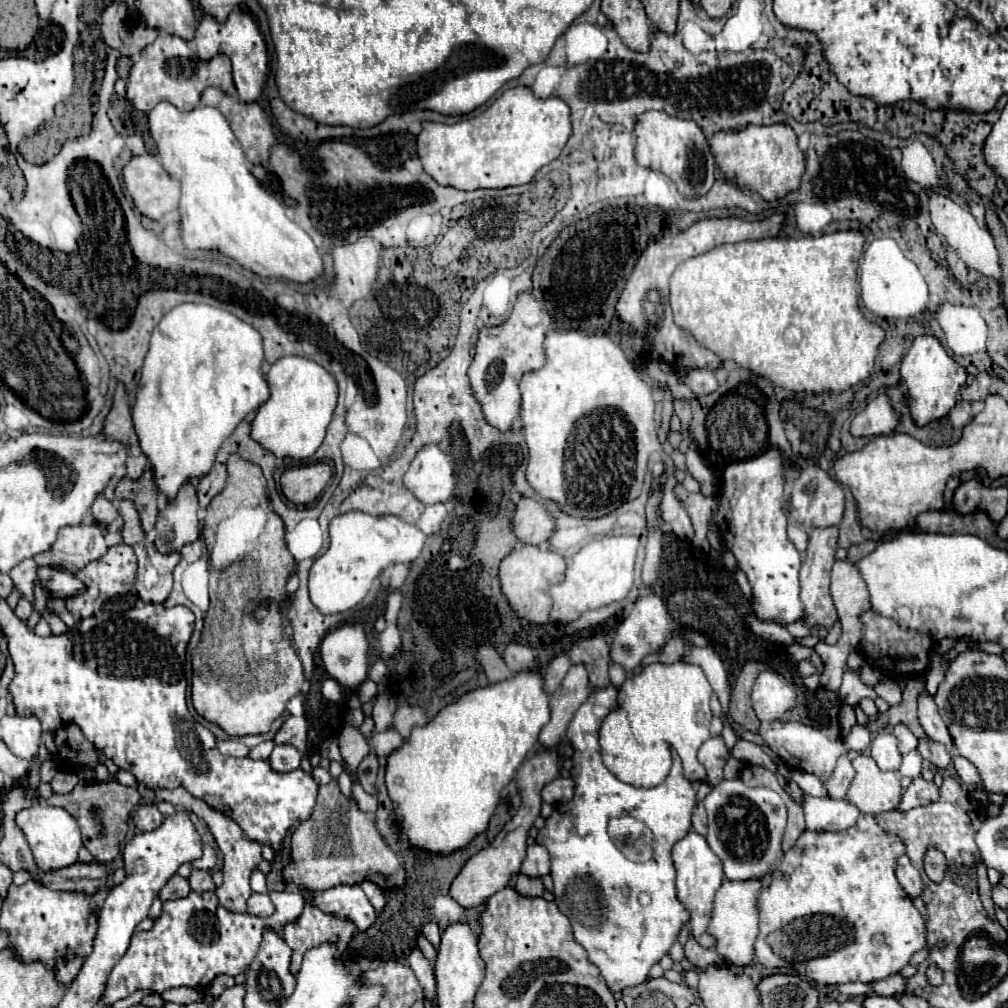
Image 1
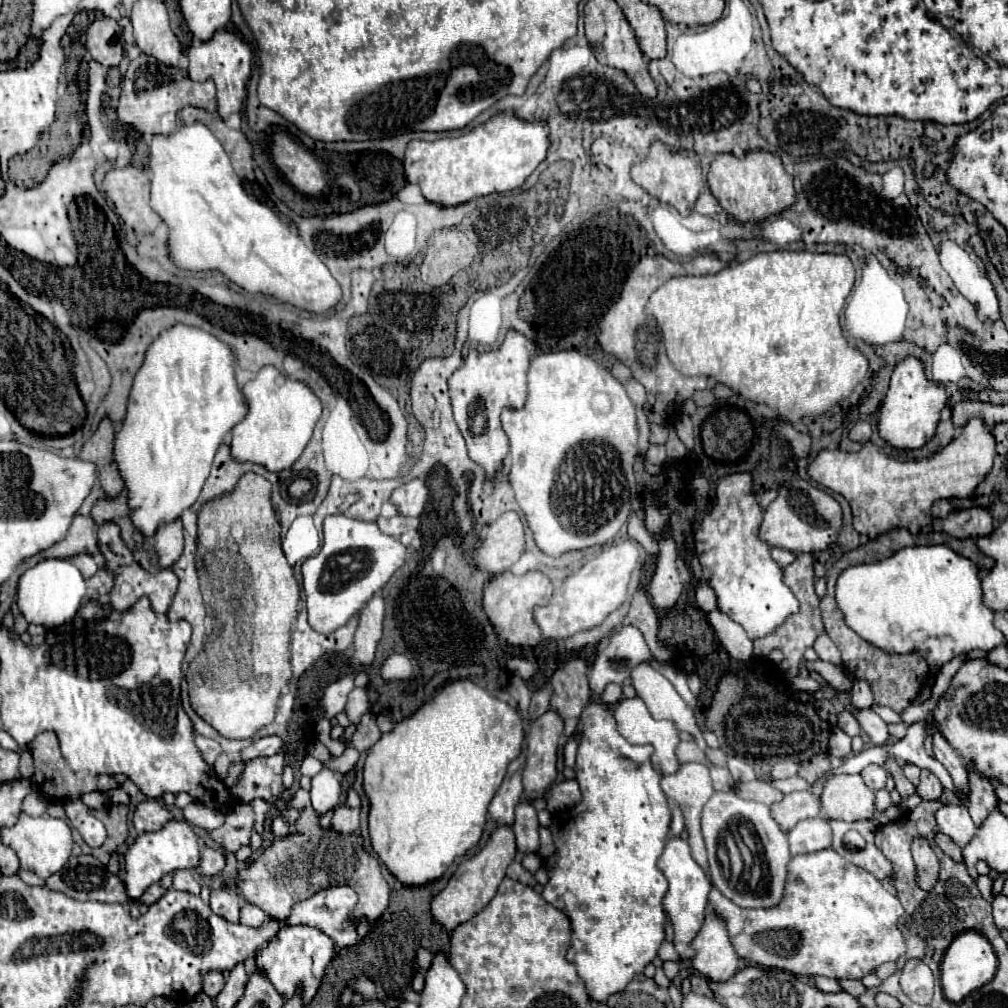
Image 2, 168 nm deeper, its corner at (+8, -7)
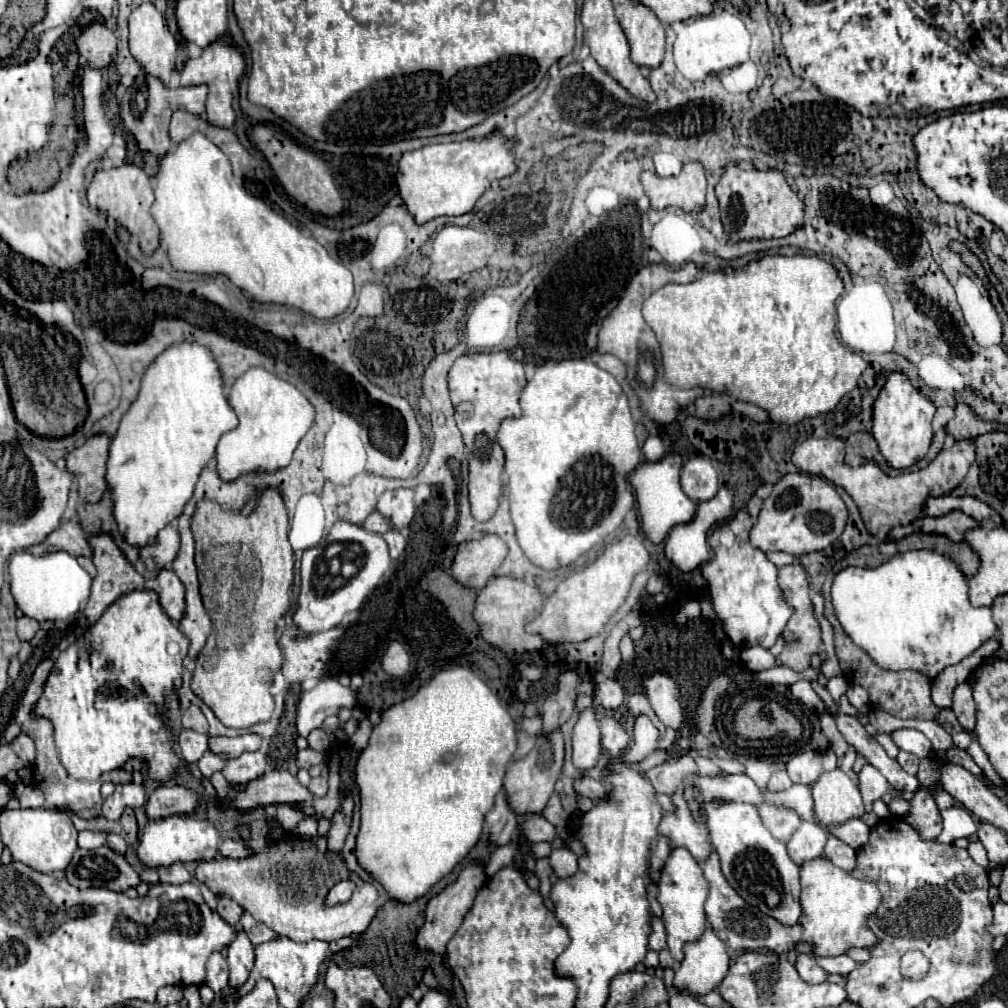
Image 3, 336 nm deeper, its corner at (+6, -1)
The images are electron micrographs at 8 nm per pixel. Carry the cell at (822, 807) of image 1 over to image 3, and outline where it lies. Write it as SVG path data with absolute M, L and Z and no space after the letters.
M803 820L801 826L793 832L791 840L787 842L787 852L797 864L801 864L805 860L819 858L825 850L825 844L827 844L827 832L819 824Z

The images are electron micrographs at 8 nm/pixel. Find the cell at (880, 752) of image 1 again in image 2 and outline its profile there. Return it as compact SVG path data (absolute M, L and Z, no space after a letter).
M869 764L863 772L861 772L861 778L865 780L865 784L877 792L881 788L885 788L885 782L887 782L887 770L879 764Z

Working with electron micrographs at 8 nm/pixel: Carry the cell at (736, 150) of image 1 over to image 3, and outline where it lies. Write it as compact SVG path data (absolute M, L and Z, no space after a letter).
M729 162L715 186L715 194L731 242L747 238L783 238L803 224L803 202L787 184L781 170L743 170L737 162Z

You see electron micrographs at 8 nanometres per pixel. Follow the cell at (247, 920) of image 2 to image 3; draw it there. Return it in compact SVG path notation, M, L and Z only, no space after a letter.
M243 912L241 922L239 922L239 928L247 934L247 938L251 940L253 946L259 946L259 944L263 944L263 942L267 942L267 940L277 938L277 934L275 934L267 924L255 920L249 912Z

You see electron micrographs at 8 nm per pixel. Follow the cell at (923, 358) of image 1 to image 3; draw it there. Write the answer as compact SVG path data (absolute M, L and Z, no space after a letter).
M891 372L887 378L883 390L879 392L875 404L873 404L873 436L879 444L879 450L883 458L893 466L893 468L909 468L917 460L921 460L929 444L933 440L933 428L931 428L931 418L935 414L935 404L925 398L903 372Z

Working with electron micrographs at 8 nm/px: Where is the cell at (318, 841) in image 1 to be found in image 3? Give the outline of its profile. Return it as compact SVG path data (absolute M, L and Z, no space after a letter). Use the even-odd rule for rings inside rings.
M301 838L279 840L267 850L239 860L213 858L209 862L199 862L197 880L207 884L217 896L227 894L231 900L239 902L243 910L271 926L279 936L287 936L295 942L309 942L315 938L331 942L355 932L363 932L379 908L377 888L351 872L345 866L341 852L319 852L315 842ZM319 870L323 880L319 880ZM343 878L353 880L357 890L347 903L328 907L324 903L327 890Z

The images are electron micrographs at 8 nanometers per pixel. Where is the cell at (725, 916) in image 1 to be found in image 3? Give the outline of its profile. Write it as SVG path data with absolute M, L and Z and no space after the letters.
M707 926L699 940L687 942L685 958L675 970L675 986L687 988L691 994L707 994L715 990L729 970L725 942Z

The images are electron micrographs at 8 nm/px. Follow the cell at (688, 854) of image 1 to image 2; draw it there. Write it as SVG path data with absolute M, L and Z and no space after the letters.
M669 838L667 844L665 844L665 850L659 858L659 870L663 872L663 876L667 878L669 882L669 888L667 888L667 894L663 898L663 908L673 924L673 932L675 932L675 938L673 938L673 944L675 944L675 950L681 958L681 962L687 962L695 956L695 952L691 950L691 940L697 936L701 924L703 924L703 918L705 918L705 910L707 910L707 894L711 890L711 884L703 872L703 868L691 858L691 850L689 850L689 844L681 838Z

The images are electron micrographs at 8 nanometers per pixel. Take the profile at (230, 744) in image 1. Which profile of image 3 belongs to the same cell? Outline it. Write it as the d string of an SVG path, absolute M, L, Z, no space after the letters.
M181 730L177 742L179 742L183 758L189 764L191 762L199 762L199 758L209 750L209 736L193 732L193 730Z

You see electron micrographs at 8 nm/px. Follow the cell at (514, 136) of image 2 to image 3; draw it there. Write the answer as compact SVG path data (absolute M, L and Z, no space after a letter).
M497 128L481 140L461 140L449 144L429 144L419 150L405 152L399 160L397 186L407 210L417 224L425 224L437 216L461 216L469 212L479 196L493 180L515 174L515 154L511 140Z

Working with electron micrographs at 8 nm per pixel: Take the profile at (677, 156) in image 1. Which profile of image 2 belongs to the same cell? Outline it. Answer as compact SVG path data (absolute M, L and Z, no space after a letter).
M655 142L651 146L647 160L643 160L639 166L631 168L631 176L633 176L635 184L645 188L651 196L677 208L677 212L681 216L691 214L691 210L703 190L703 174L701 174L701 166L699 166L699 156L695 152L671 152L661 142Z

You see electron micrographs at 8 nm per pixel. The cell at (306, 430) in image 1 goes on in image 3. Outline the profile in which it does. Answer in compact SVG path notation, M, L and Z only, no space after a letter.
M251 368L237 378L229 392L229 402L239 416L237 428L225 432L217 446L217 470L221 478L237 478L239 474L257 470L279 470L289 466L299 440L313 424L313 404L287 380L265 368Z

